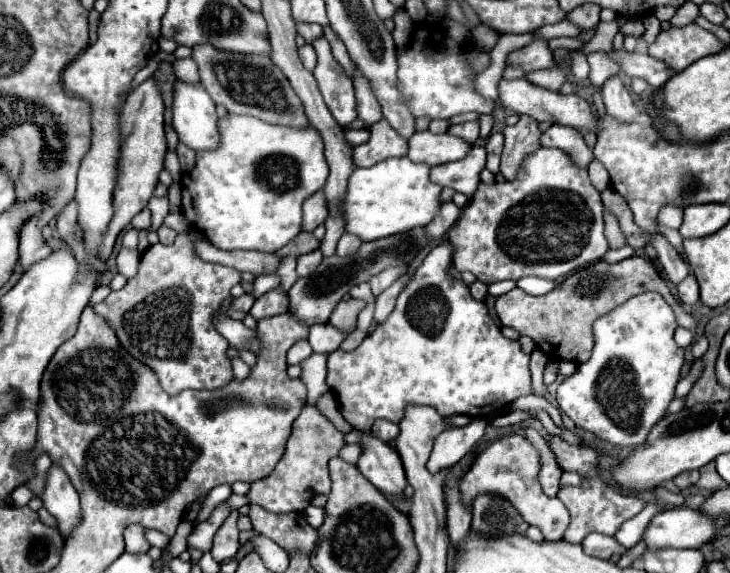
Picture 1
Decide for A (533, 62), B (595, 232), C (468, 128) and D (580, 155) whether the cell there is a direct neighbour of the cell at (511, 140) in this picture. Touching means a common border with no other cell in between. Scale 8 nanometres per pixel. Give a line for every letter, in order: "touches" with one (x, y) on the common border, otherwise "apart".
A: apart
B: touches (521, 165)
C: apart
D: touches (540, 139)

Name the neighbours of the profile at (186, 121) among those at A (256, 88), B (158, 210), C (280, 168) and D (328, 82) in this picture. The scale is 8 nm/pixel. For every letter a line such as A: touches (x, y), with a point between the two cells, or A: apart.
A: touches (208, 93)
B: apart
C: touches (218, 139)
D: apart

